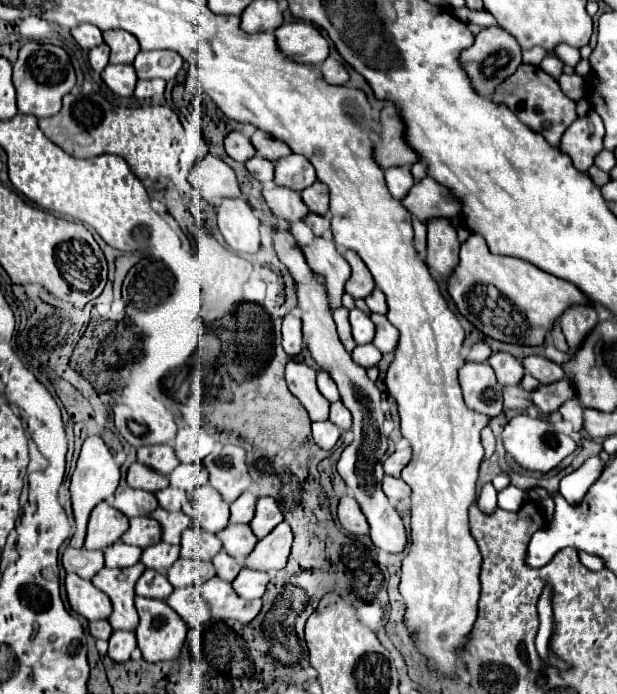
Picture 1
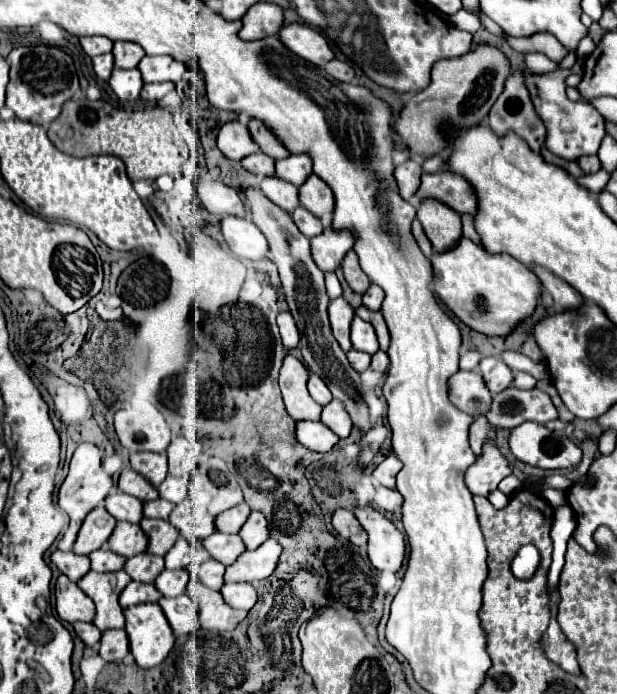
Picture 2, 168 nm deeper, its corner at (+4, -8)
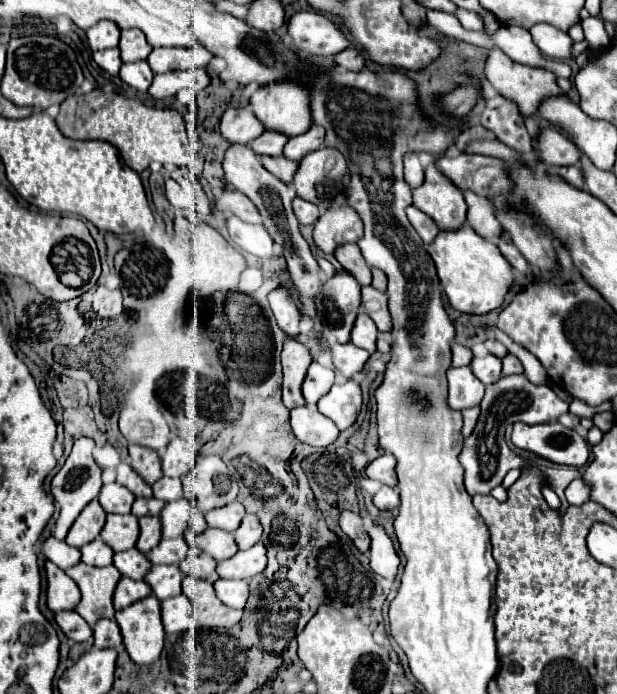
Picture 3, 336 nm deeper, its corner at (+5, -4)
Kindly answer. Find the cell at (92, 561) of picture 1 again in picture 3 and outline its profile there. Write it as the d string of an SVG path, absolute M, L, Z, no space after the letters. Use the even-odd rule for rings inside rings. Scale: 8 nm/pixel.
M48 537L42 543L42 553L46 555L48 561L52 561L54 565L58 565L60 569L68 569L68 567L80 563L80 551L76 547L66 545L64 541L54 539L54 537Z

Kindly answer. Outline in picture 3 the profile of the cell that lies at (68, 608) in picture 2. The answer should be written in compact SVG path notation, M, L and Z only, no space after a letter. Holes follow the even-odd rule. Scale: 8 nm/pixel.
M46 561L44 567L48 577L48 589L46 589L48 609L50 611L76 609L80 601L80 589L74 585L74 581L60 567L54 567L50 561Z

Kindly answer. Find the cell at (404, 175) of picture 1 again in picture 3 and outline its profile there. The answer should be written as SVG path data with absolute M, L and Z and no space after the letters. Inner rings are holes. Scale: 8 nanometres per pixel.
M406 153L404 155L404 177L410 183L410 187L420 187L422 185L424 169L422 169L416 153Z

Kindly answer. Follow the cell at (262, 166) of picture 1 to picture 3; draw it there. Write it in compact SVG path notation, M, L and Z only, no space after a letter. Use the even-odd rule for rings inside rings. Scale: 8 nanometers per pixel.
M264 131L258 139L254 139L250 143L250 147L258 153L258 155L270 155L270 157L278 157L282 155L282 149L286 145L288 137L284 133L278 131Z

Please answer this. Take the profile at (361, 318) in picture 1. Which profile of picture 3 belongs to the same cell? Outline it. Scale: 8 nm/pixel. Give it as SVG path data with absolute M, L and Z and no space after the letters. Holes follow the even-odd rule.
M360 311L358 319L354 323L354 329L352 329L352 343L366 349L368 353L374 353L376 351L376 335L378 335L378 329L376 329L374 321L370 321L370 317L366 317L364 311Z

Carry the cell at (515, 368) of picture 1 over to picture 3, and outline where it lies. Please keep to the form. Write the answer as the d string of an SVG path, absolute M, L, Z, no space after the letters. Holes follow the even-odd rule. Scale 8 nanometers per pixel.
M482 355L482 357L474 357L470 361L470 369L476 373L476 377L484 383L490 385L494 381L498 381L502 377L502 363L498 357L494 355Z

